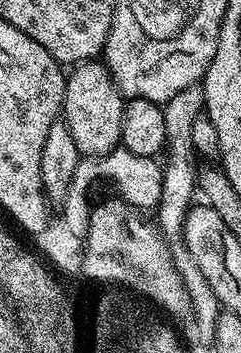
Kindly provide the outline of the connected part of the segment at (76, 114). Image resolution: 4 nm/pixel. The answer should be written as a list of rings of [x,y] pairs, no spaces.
[[[102,62],[81,63],[72,71],[75,72],[67,75],[61,119],[66,123],[73,137],[73,145],[79,150],[80,156],[98,161],[120,146],[125,99],[116,90],[115,83]]]

